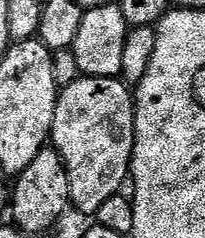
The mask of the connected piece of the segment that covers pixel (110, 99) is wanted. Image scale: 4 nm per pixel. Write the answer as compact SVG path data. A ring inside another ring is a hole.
M79 76L70 86L61 87L58 103L56 104L56 112L52 120L49 141L52 143L53 149L57 150L59 156L62 157L62 163L66 165L66 175L68 176L68 184L70 185L70 200L73 209L78 209L82 214L90 214L90 216L97 215L98 210L104 204L104 200L108 200L113 194L119 193L123 189L122 185L125 182L127 185L128 182L130 158L134 154L134 94L131 87L118 76L110 78Z

